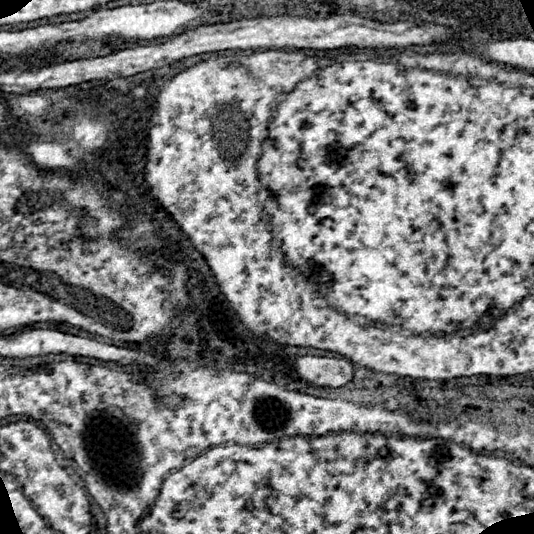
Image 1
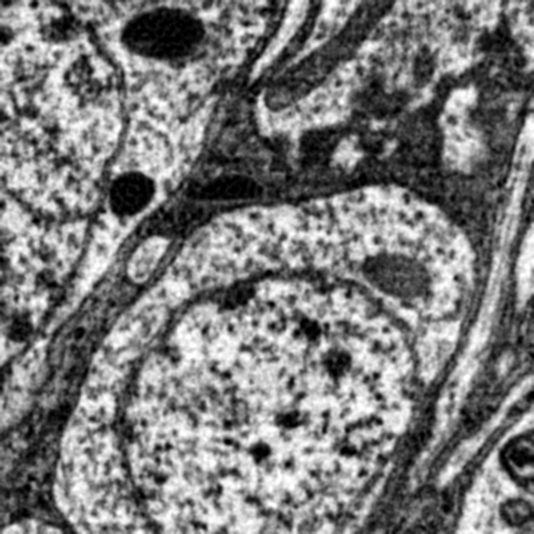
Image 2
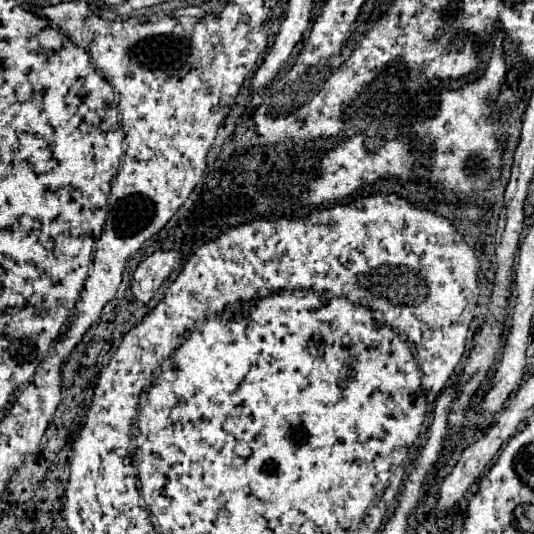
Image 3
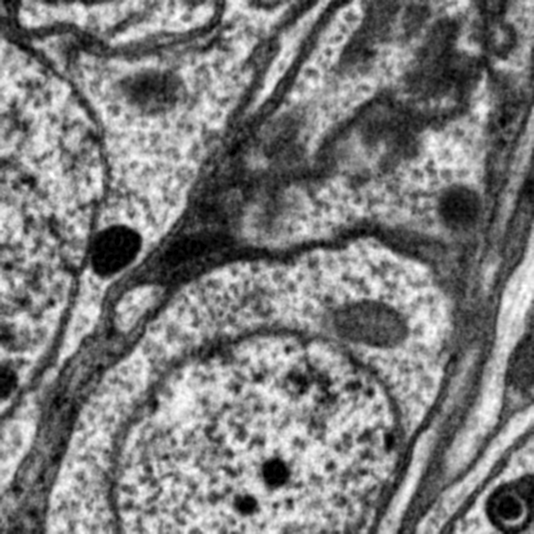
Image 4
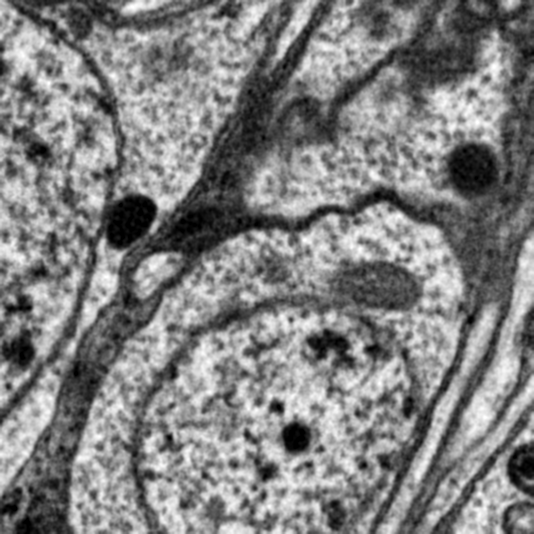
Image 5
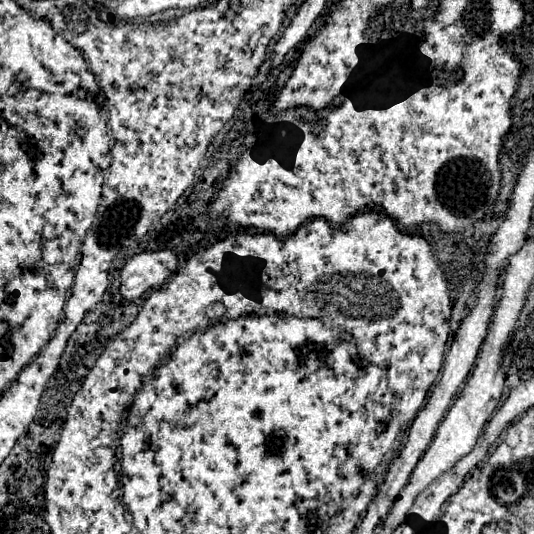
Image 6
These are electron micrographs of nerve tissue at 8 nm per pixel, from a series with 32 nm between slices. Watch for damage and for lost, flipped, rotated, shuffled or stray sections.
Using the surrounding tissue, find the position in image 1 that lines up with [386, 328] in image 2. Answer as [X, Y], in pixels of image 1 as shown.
[284, 124]

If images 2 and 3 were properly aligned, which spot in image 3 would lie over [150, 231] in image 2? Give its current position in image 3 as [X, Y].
[153, 250]

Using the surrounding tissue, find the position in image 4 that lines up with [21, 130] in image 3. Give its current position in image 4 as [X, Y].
[4, 161]

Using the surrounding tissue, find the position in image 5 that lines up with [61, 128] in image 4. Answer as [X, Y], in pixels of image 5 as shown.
[73, 98]

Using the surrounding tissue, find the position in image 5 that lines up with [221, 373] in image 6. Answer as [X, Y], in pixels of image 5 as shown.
[239, 369]

